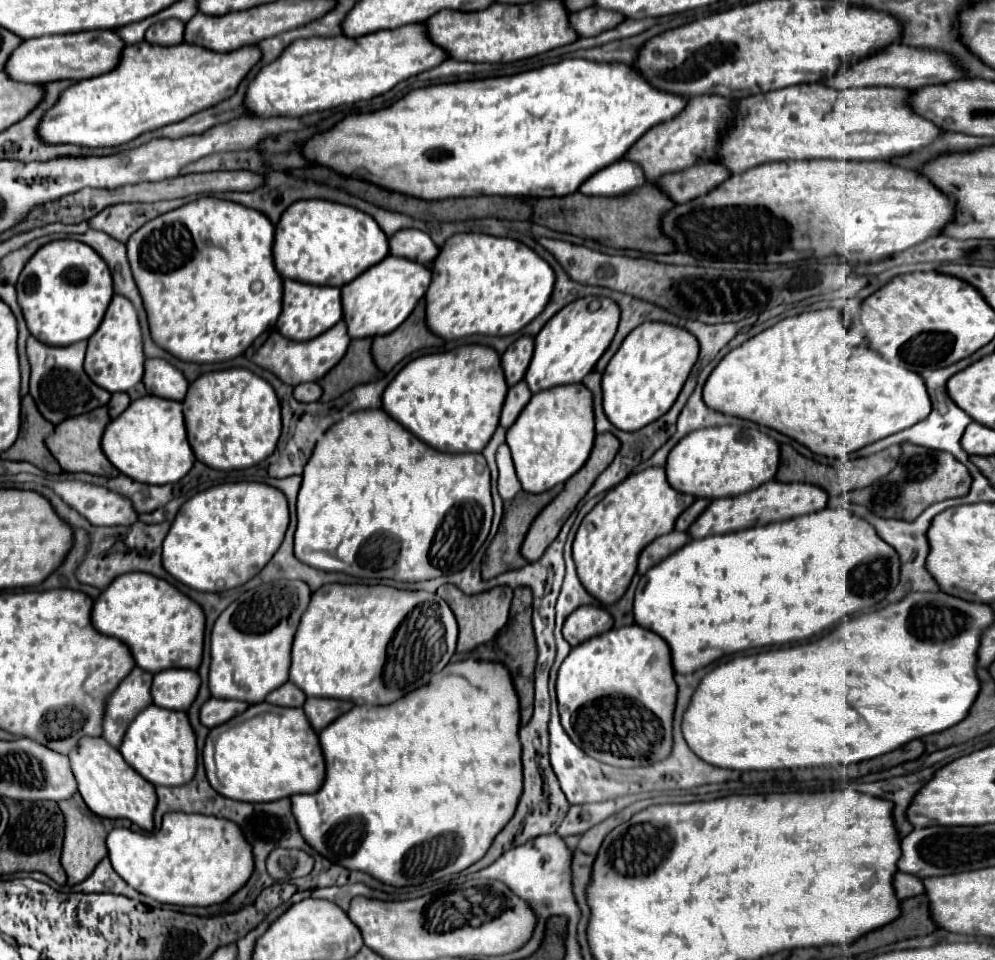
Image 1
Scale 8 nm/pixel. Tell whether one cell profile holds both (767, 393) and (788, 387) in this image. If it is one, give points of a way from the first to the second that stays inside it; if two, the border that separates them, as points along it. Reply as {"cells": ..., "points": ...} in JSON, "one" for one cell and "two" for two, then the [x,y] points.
{"cells":"one","points":[[777,393]]}

